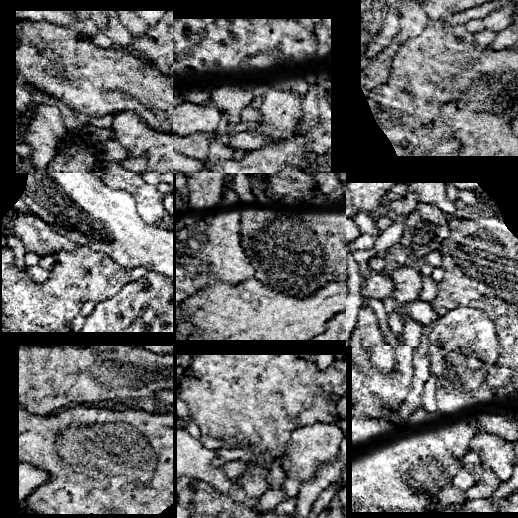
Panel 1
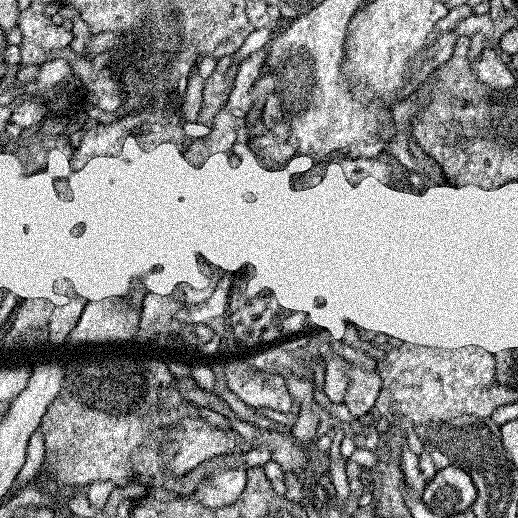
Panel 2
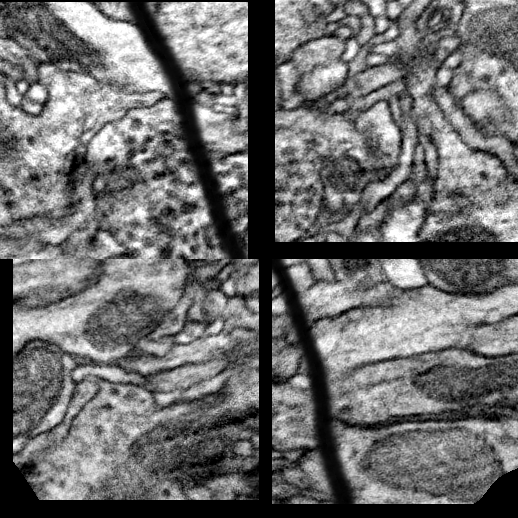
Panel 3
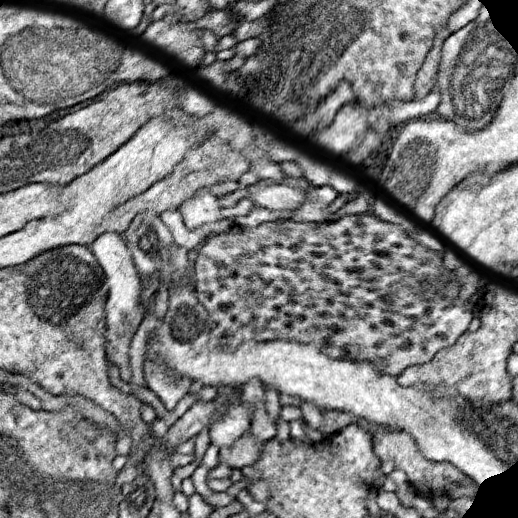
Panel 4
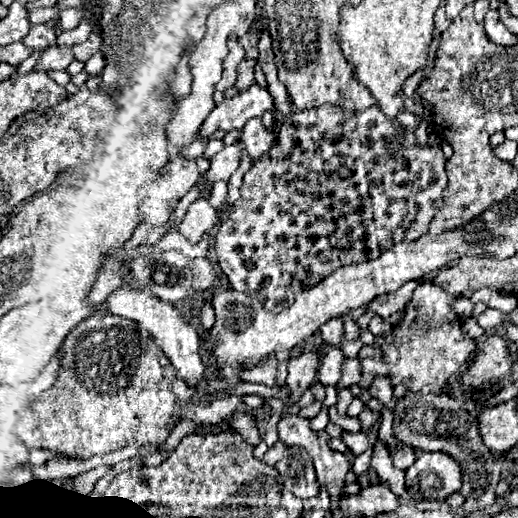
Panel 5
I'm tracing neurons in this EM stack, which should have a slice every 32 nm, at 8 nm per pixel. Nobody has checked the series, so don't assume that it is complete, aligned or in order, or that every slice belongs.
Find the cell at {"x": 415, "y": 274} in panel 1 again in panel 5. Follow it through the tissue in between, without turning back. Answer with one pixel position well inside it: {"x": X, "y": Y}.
{"x": 115, "y": 389}

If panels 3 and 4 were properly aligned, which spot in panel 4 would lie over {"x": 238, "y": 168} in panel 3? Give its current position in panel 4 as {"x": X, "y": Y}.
{"x": 260, "y": 327}

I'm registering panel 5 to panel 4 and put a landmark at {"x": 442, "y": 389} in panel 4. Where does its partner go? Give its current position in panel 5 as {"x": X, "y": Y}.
{"x": 468, "y": 211}

